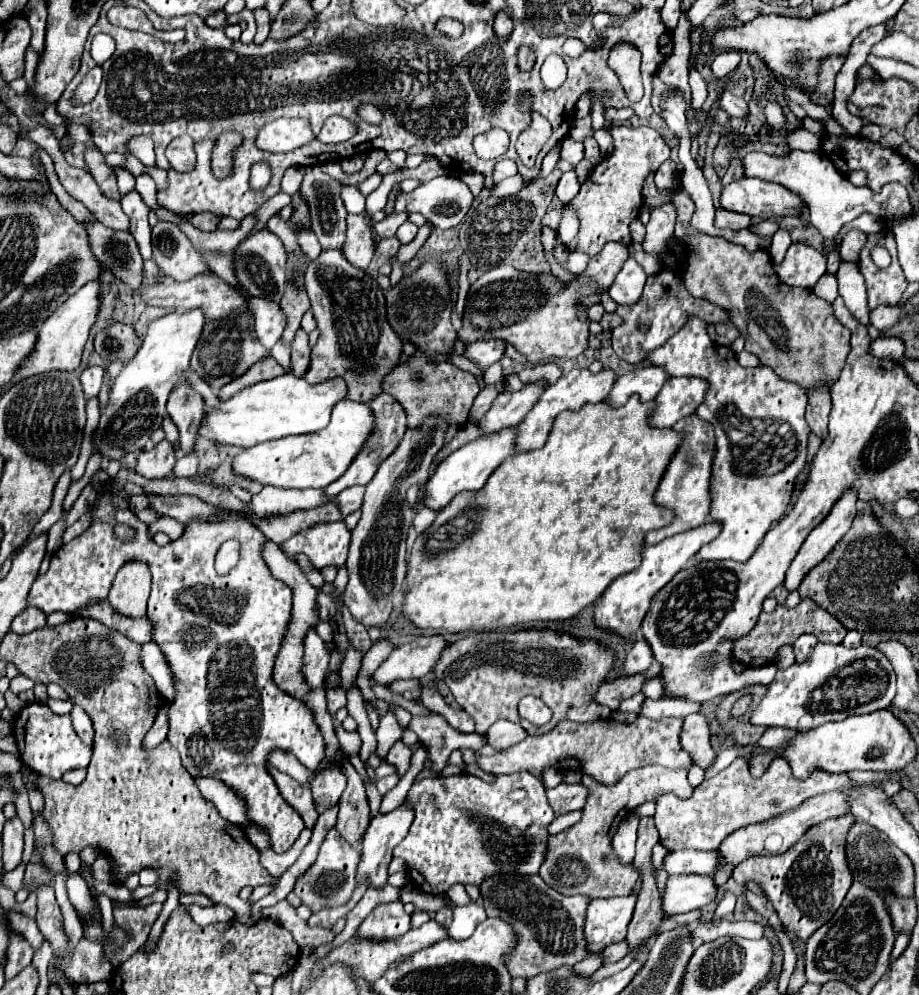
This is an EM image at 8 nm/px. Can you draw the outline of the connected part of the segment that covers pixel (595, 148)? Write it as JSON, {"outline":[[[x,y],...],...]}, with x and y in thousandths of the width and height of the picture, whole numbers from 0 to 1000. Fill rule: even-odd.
{"outline":[[[640,137],[640,139],[635,141],[635,155],[638,155],[638,159],[640,159],[644,165],[651,165],[651,163],[655,161],[653,147],[651,147],[651,143],[646,141],[646,137]]]}

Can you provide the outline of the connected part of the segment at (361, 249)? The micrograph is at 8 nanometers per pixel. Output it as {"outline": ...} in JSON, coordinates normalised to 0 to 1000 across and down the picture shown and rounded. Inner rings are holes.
{"outline":[[[396,211],[394,215],[379,215],[379,235],[374,243],[374,257],[379,263],[383,263],[387,269],[400,269],[407,253],[409,243],[405,239],[405,219],[398,215],[405,211]]]}

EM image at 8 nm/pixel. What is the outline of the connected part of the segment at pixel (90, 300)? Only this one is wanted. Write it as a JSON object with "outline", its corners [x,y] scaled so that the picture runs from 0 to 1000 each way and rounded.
{"outline":[[[104,279],[96,285],[91,285],[83,295],[78,295],[41,332],[41,344],[39,344],[39,352],[33,356],[30,364],[26,364],[26,368],[22,370],[22,376],[17,376],[17,384],[35,378],[35,376],[46,376],[46,374],[54,374],[54,372],[72,372],[72,374],[83,374],[87,368],[87,358],[91,352],[91,346],[96,342],[98,330],[104,326],[107,322],[107,314],[109,314],[109,295],[111,295],[111,281]]]}

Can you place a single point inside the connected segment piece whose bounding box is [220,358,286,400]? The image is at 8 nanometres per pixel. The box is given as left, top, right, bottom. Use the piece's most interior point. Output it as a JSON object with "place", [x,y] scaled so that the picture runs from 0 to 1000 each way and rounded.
{"place":[291,371]}

